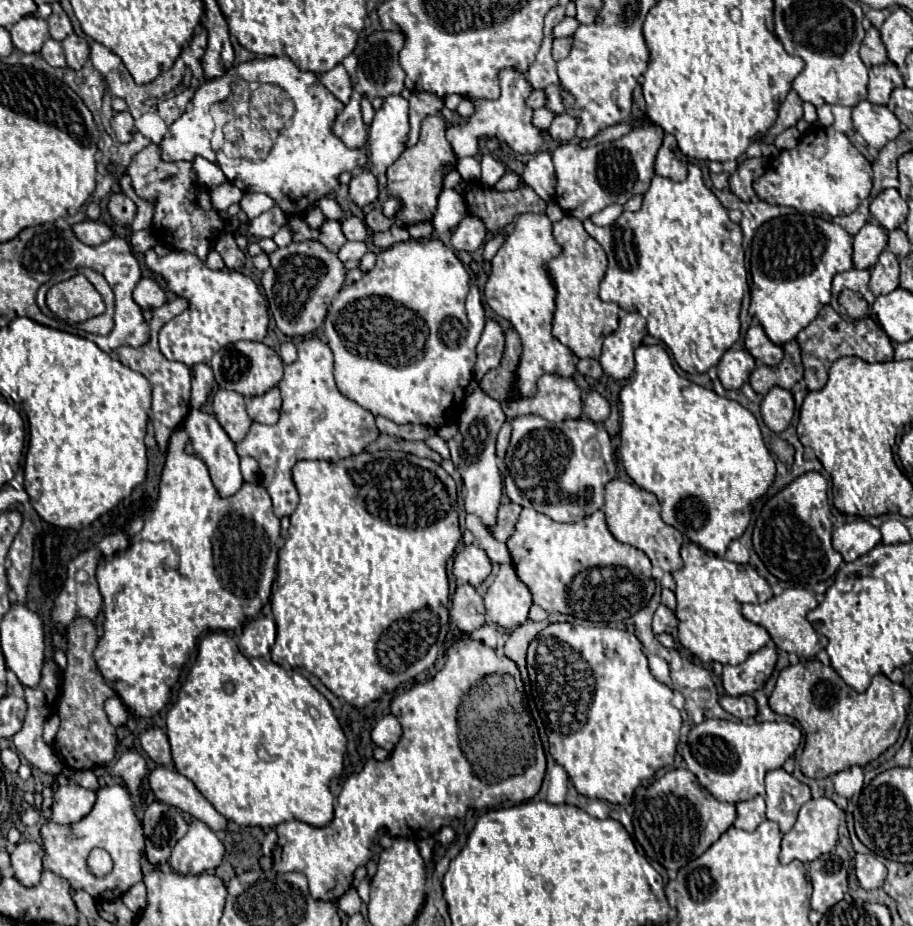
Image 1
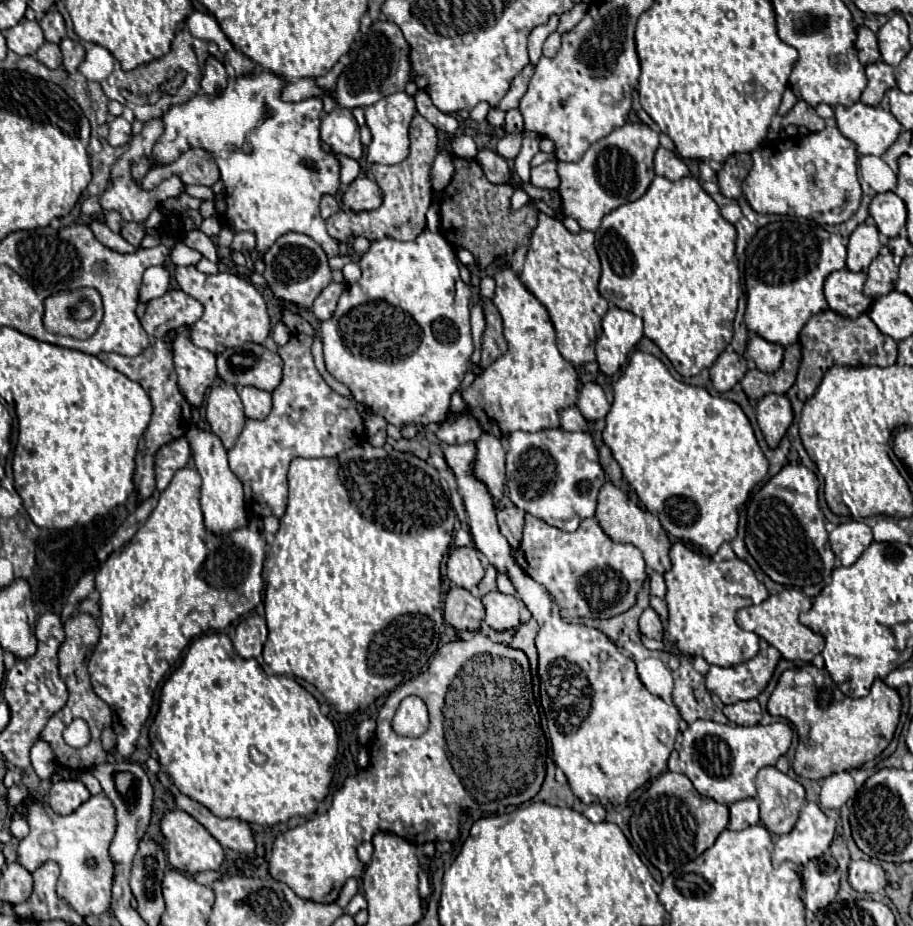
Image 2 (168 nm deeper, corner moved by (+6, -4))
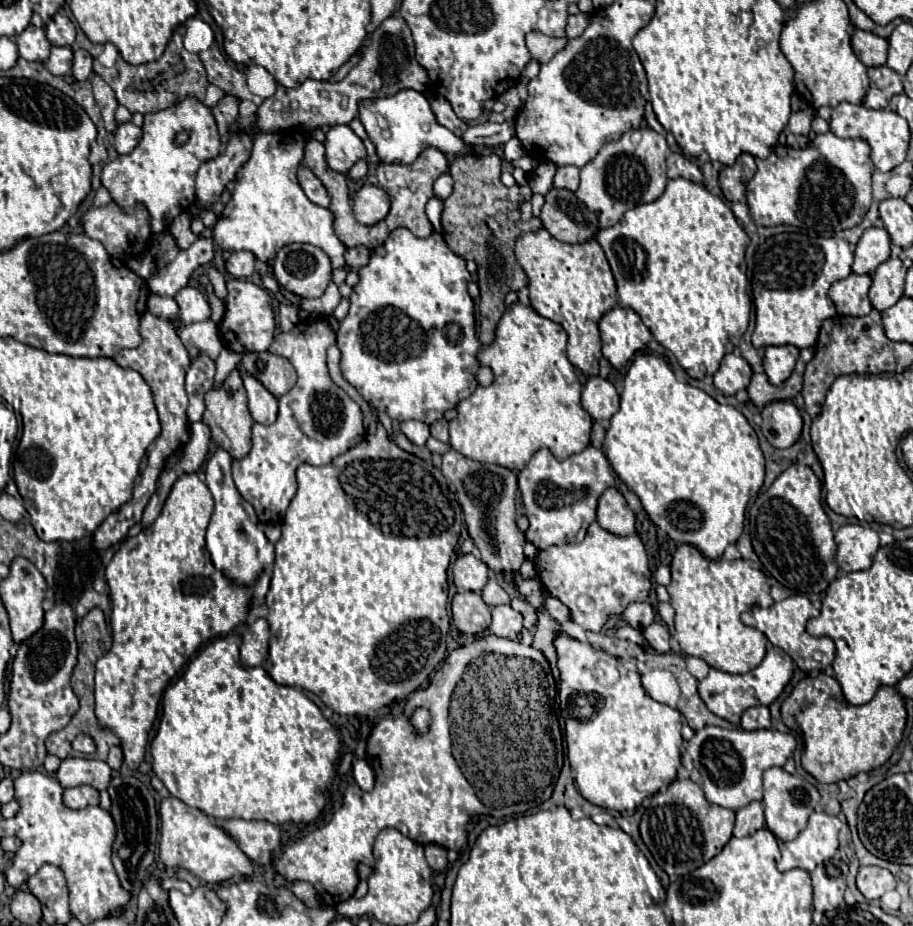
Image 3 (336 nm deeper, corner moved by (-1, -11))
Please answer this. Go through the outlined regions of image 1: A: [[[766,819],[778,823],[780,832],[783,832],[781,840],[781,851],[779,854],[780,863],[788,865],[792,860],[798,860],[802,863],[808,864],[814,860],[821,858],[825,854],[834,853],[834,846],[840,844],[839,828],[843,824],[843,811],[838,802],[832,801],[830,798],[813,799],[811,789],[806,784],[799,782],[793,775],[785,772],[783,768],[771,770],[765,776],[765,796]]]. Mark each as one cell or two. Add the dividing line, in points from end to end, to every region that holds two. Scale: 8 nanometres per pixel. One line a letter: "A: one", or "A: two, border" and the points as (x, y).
A: two, border (812, 799), (810, 798), (799, 808), (793, 826), (783, 833)

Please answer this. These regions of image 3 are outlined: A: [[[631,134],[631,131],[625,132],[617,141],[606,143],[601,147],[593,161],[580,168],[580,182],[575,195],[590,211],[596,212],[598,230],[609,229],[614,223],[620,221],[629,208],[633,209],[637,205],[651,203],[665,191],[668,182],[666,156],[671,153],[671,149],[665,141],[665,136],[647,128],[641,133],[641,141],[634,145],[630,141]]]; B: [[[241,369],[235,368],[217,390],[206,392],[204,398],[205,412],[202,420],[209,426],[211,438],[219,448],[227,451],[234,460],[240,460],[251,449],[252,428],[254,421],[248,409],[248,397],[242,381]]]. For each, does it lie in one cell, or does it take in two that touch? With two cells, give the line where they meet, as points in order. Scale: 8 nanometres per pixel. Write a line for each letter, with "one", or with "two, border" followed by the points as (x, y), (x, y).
A: one
B: one

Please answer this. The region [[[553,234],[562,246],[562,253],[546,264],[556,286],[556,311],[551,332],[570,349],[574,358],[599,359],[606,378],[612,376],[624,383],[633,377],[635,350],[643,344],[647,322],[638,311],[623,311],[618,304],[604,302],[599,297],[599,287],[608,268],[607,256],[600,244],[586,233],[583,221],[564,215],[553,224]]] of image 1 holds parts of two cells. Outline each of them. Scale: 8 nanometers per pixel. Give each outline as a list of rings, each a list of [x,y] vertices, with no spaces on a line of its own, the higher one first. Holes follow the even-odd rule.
[[[564,215],[554,223],[553,234],[562,246],[562,253],[546,264],[556,286],[556,311],[551,332],[570,349],[574,358],[599,359],[604,338],[617,330],[622,311],[618,304],[604,302],[599,297],[599,287],[608,268],[607,256],[600,244],[586,233],[583,221],[574,216]]]
[[[621,311],[619,317],[619,326],[611,334],[604,338],[599,363],[602,365],[604,376],[612,376],[616,380],[622,380],[620,383],[628,381],[633,377],[635,370],[635,350],[643,344],[642,338],[647,333],[647,322],[641,317],[638,311],[627,312]]]

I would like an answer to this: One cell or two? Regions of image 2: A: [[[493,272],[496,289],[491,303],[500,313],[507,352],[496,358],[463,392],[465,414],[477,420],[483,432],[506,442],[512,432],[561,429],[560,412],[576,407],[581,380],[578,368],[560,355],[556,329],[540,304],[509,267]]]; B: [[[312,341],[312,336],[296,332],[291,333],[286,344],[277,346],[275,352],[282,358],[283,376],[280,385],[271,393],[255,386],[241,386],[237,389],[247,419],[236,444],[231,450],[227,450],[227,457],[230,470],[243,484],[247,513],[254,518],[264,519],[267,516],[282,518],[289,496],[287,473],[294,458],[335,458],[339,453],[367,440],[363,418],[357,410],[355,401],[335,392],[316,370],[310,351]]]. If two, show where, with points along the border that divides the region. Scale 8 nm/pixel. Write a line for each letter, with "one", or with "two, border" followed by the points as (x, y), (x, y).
A: one
B: two, border (271, 392), (272, 404), (269, 412), (262, 419), (247, 419)

